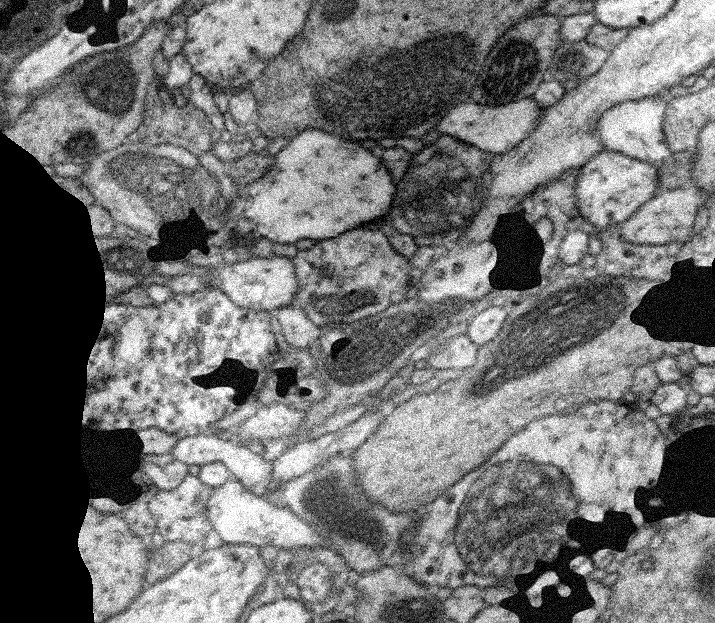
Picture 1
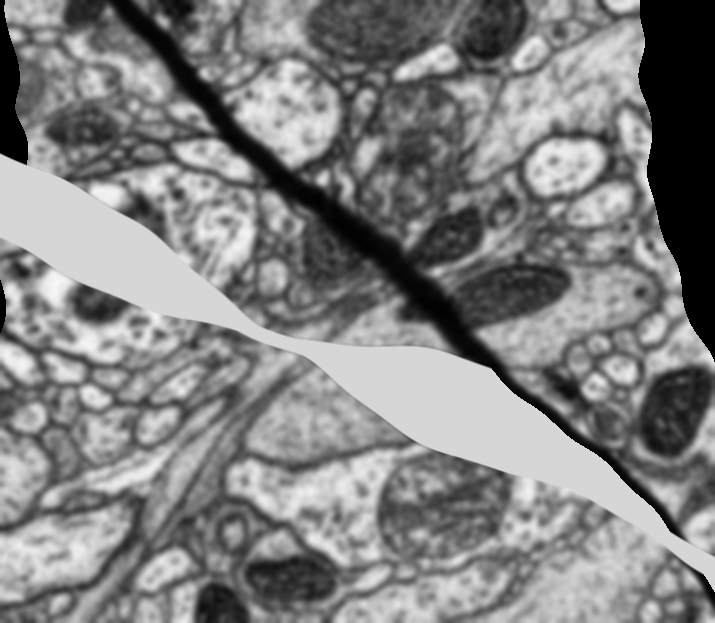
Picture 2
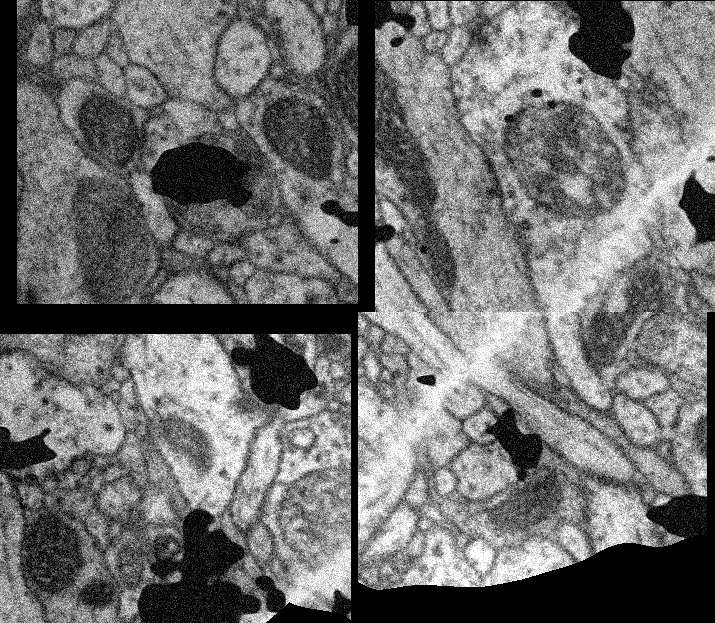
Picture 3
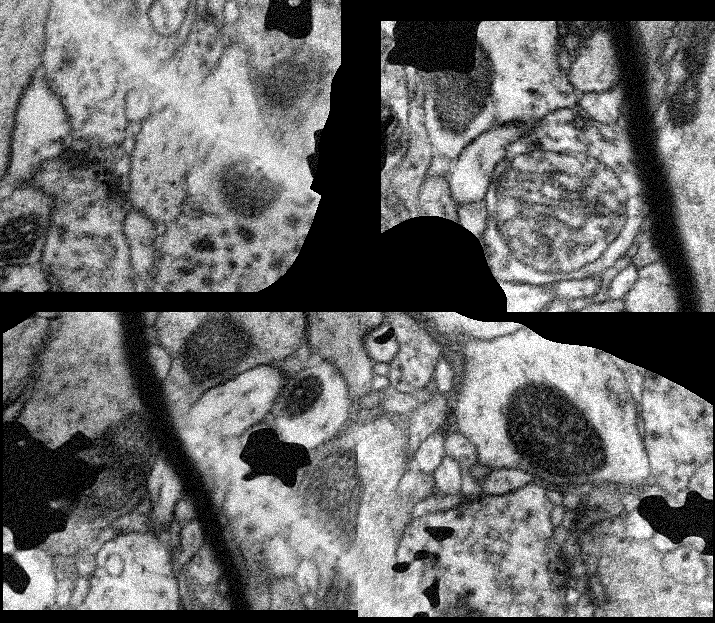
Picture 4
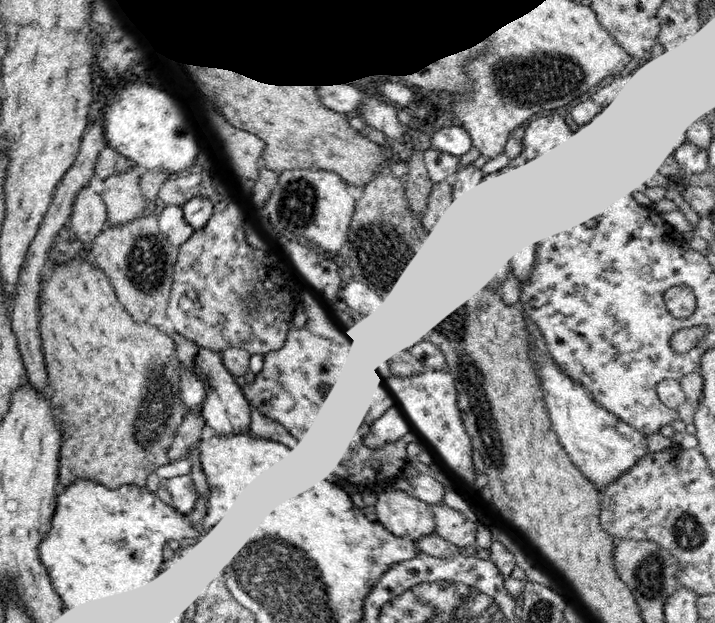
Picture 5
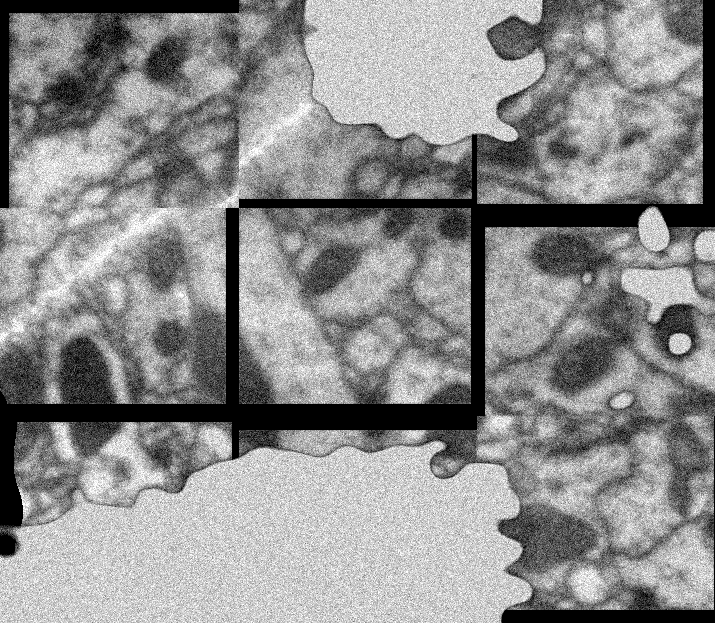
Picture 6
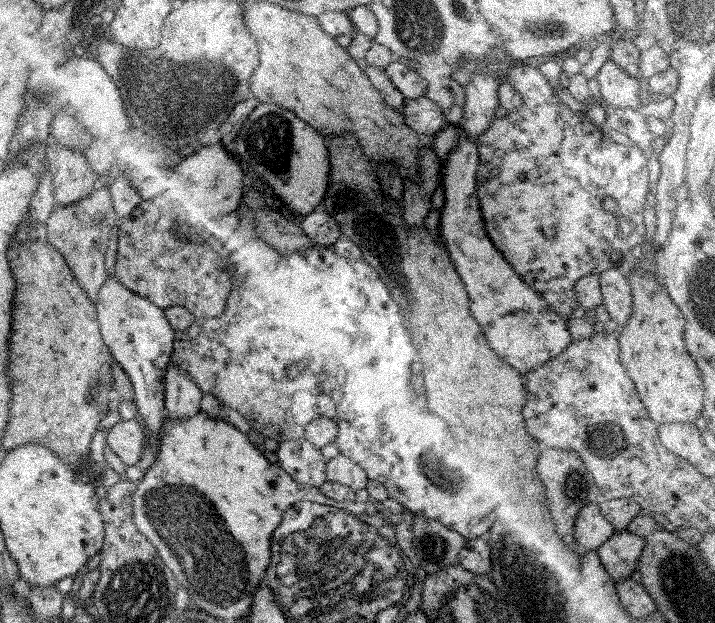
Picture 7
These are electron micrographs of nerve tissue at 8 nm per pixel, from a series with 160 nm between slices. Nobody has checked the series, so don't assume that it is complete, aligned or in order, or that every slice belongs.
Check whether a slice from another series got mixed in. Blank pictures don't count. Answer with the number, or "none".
6

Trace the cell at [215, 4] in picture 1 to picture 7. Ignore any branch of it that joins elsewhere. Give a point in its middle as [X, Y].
[48, 511]

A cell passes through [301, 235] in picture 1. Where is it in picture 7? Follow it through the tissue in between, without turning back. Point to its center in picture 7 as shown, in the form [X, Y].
[209, 502]

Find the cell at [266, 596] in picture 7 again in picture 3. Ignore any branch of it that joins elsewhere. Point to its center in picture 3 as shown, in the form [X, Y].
[262, 465]

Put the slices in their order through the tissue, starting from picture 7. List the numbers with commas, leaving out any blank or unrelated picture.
7, 5, 4, 3, 2, 1

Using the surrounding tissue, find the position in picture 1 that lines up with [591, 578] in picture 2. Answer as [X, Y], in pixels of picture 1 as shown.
[673, 577]

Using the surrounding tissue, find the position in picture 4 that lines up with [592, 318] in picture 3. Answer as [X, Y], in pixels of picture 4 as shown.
[39, 196]

